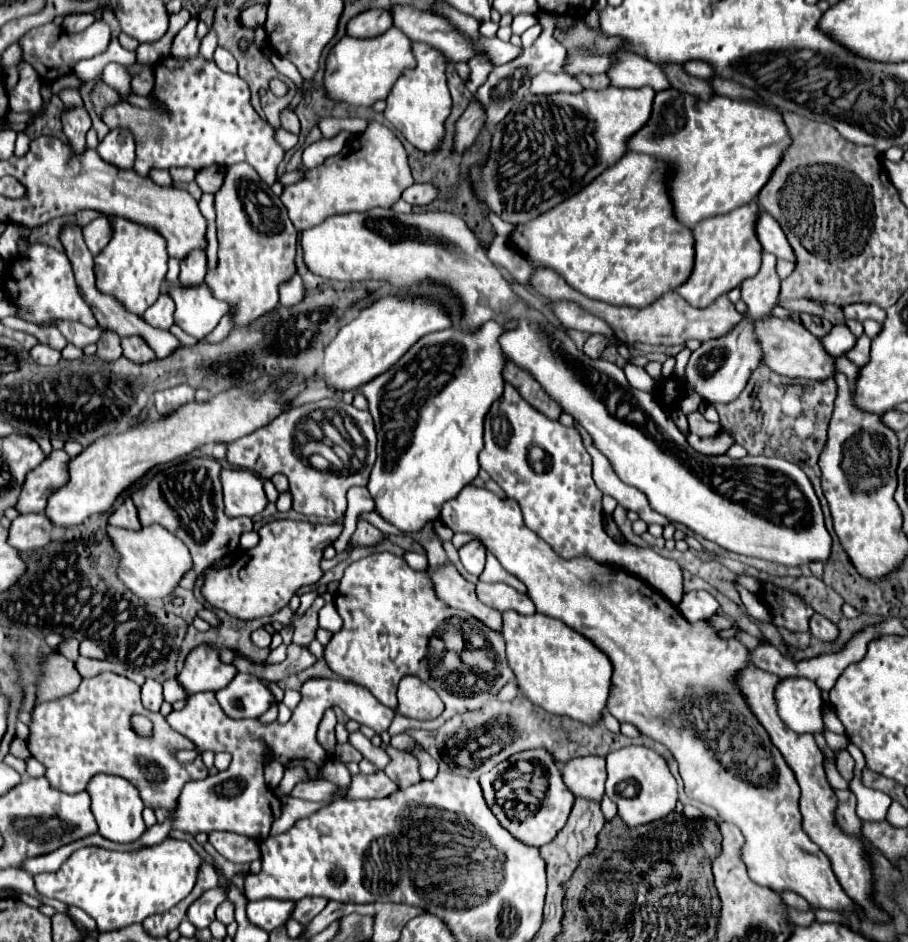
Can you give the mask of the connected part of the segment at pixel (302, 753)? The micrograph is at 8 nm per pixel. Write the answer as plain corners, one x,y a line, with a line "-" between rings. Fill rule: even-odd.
313,677
313,679
309,679
309,681
305,681
305,683
303,683
303,687
301,687
301,701
299,701
299,705
297,705
297,707
293,709
293,715
291,715
291,719
289,719
289,721
287,721
285,725
279,725
279,723
269,723
269,725
261,725
261,723
259,723
257,719
231,719
231,717
227,717
227,715
223,713
223,709
221,709
221,705
217,703
217,699
215,699
215,691
203,691
203,693
195,693
195,695
191,695
191,697
187,699
187,705
185,705
185,707
183,707
181,711
171,711
171,713
169,713
169,715
165,717
165,719
167,719
167,723
169,723
169,725
171,725
171,727
173,727
173,729
175,729
177,733
181,733
181,735
185,735
187,739
191,739
191,741
195,743
196,748
194,750
190,750
190,751
195,751
195,755
198,755
203,751
213,751
214,753
225,751
227,753
231,753
231,757
233,757
233,761
231,761
231,765
229,765
229,769
227,769
227,771
221,771
221,773
215,773
215,775
211,775
211,777
207,777
207,779
203,779
203,781
195,781
195,783
187,783
187,785
183,787
183,791
181,791
181,795
179,795
179,799
177,799
177,805
175,805
175,809
173,809
173,811
171,811
171,813
169,813
169,815
165,817
165,821
163,821
163,823
155,823
153,827
149,827
149,829
147,829
147,831
145,831
145,833
143,833
143,835
141,835
141,837
137,839
137,841
131,841
131,843
129,843
127,847
125,847
125,851
133,851
133,849
139,849
139,847
147,847
147,845
157,845
157,843
159,843
159,841
163,841
163,839
165,839
165,837
169,835
169,831
173,831
173,829
179,829
179,831
187,831
187,833
191,833
191,835
195,835
195,833
201,833
201,831
203,831
203,833
209,833
209,831
233,831
233,833
239,833
239,835
245,835
245,837
251,837
251,839
259,839
259,841
263,841
263,839
265,839
265,837
269,835
269,829
271,829
272,823
281,814
281,809
279,809
279,805
275,805
275,809
273,809
273,793
271,793
271,791
269,791
269,787
265,785
265,777
263,777
263,763
265,763
265,761
269,761
269,759
273,759
273,761
279,761
279,763
281,763
281,765
285,765
285,767
295,767
295,765
305,765
305,767
307,767
307,771
311,771
311,775
313,775
313,777
317,777
317,771
319,771
319,769
323,767
323,763
325,763
325,759
327,759
327,755
325,755
325,751
323,751
323,747
321,747
321,745
317,743
317,739
315,739
315,731
317,731
317,725
319,725
319,721
321,721
321,717
323,717
323,711
325,711
325,709
333,708
335,707
335,705
339,705
339,707
342,708
342,710
348,716
349,719
354,720
360,723
361,725
366,725
374,729
377,734
386,731
391,725
392,720
395,716
395,711
393,711
393,709
389,709
389,707
385,707
385,705
381,703
381,701
377,701
377,697
373,697
373,693
371,693
371,691
369,691
367,687
363,687
363,685
357,685
357,683
347,683
347,681
341,681
341,679
317,679
317,677

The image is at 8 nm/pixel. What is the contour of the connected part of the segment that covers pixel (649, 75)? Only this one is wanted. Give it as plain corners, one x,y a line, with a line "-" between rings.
623,57
611,73
611,85
615,87
651,87
653,91
661,91
669,87
667,77
659,65
651,65
641,57

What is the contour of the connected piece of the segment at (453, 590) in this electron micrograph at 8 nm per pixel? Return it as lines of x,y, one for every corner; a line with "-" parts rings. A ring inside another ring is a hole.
445,565
443,569
433,571
431,579
435,585
435,593
441,601
445,601
449,607
467,611
469,615
479,619
489,629
501,633
503,629
501,613
497,609
483,605
475,595
475,585
463,579
453,565

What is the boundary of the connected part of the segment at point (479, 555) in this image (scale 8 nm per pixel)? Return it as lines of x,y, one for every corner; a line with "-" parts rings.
469,541
459,549
459,557
463,567
473,573
473,575
481,575
483,567
485,567
485,545
481,541

